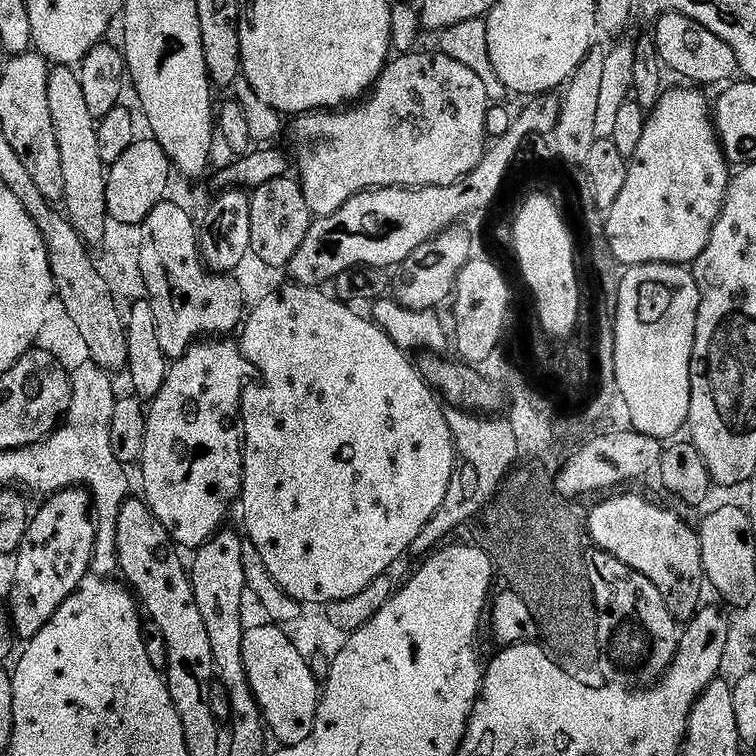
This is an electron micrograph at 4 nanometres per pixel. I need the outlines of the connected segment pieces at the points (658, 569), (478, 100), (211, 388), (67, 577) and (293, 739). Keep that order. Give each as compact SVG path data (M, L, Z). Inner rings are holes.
M614 494L610 500L604 500L596 509L591 509L587 513L588 517L592 519L592 531L594 531L596 540L600 541L600 544L605 548L611 548L612 552L616 552L618 562L626 562L626 566L630 566L634 570L638 570L638 574L642 574L646 578L650 578L650 582L654 582L654 586L658 586L658 594L662 594L662 602L666 602L666 610L670 610L670 614L678 622L687 622L700 611L702 607L702 601L700 601L700 595L703 594L704 588L706 592L706 581L704 579L704 567L702 566L702 546L700 545L700 537L697 529L690 525L686 525L684 522L679 521L674 514L667 511L667 509L661 507L659 503L654 502L651 504L648 500L643 500L640 496L616 496L620 494Z
M413 50L389 59L388 63L384 65L384 72L376 79L376 83L367 97L368 104L360 102L355 106L345 107L343 110L305 112L291 121L292 144L296 147L294 168L295 171L296 168L300 171L298 173L300 189L302 194L306 194L306 206L310 206L313 217L319 218L334 214L338 210L342 210L342 206L346 206L346 202L350 202L350 198L354 198L359 192L370 192L374 188L437 188L438 186L457 184L461 178L470 175L482 162L486 151L486 141L489 139L486 114L490 105L486 86L482 86L482 78L478 78L478 74L466 70L466 66L462 66L462 62L454 62L454 58L450 58L445 52L439 50L420 51Z
M208 338L203 342L193 344L182 359L171 361L166 382L162 382L162 390L158 390L158 394L147 405L145 449L142 450L138 461L138 468L144 475L144 493L142 496L148 505L148 509L158 518L158 522L162 522L162 526L166 526L173 544L181 549L195 550L200 548L210 537L221 531L225 527L224 519L227 518L232 504L234 508L240 499L240 489L244 486L244 433L240 419L240 403L244 397L246 387L244 379L247 378L248 372L250 373L250 365L245 360L243 352L240 351L239 343L235 339Z
M70 488L53 493L29 521L26 537L16 553L14 589L8 598L15 635L29 640L41 632L62 602L77 591L89 575L96 525L92 515L93 502L87 489Z
M263 622L257 628L249 627L242 642L242 662L248 675L248 684L260 707L260 715L267 731L280 746L306 742L314 730L316 711L320 705L321 685L308 665L300 648L287 636L283 627Z

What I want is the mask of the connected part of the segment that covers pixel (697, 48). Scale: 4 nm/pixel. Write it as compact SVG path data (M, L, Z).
M665 12L656 21L656 32L654 31L654 39L658 48L658 54L662 64L670 71L676 72L678 75L688 79L689 83L704 86L700 84L726 84L729 83L739 71L737 66L737 55L730 45L724 39L718 38L717 35L710 33L700 23L694 23L685 15L680 15L677 12Z

